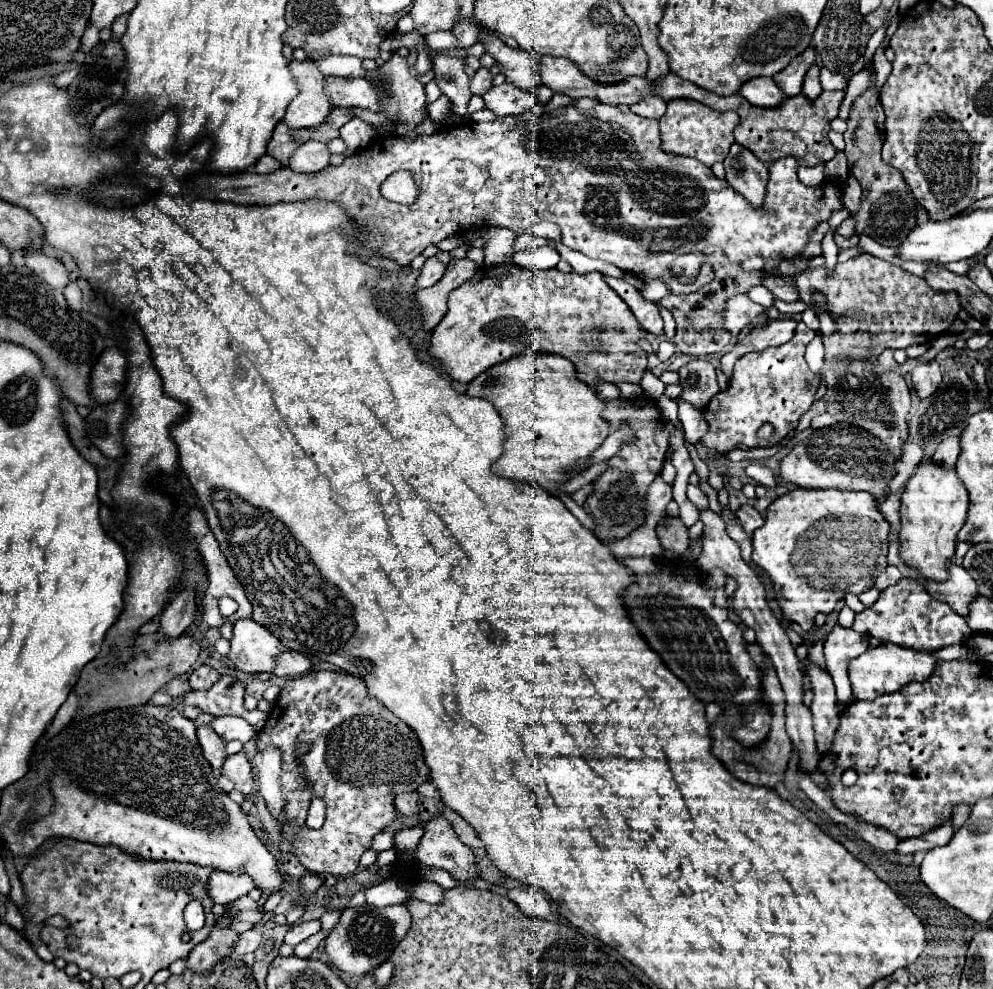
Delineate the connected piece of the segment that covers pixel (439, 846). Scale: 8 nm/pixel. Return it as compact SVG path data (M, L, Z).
M435 817L423 825L425 833L417 851L411 857L403 859L403 867L439 867L451 873L453 879L465 881L477 877L473 851L463 845L453 831L451 823L443 817Z

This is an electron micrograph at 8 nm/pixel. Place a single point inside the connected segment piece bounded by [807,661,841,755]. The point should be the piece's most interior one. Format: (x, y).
(824, 707)

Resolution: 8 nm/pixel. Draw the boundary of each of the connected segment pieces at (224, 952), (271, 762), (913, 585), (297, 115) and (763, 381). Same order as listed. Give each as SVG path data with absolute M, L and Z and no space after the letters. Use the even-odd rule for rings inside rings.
M213 927L213 931L209 933L209 937L195 945L193 951L187 957L187 969L195 971L195 973L209 973L215 969L215 965L219 965L223 959L231 957L233 953L233 945L237 943L239 933L233 929L221 929L221 927Z
M267 747L255 753L253 757L257 777L259 777L259 791L265 797L273 817L281 823L283 815L283 799L281 799L281 785L279 785L279 773L281 773L281 751L275 747Z
M901 579L897 585L881 591L877 603L855 615L853 631L877 637L879 641L891 641L915 651L939 651L951 643L961 643L971 637L967 621L951 611L951 607L933 599L919 581Z
M293 59L289 63L289 69L299 85L299 95L287 107L285 125L289 125L291 129L303 129L323 123L327 113L331 111L331 105L323 89L325 85L323 73L311 59L305 61Z
M789 345L749 353L735 363L729 389L717 393L703 411L703 419L709 423L709 431L701 437L699 443L719 455L733 451L737 445L773 447L799 425L799 419L813 403L819 383L819 377L809 371L807 361L801 355L789 357ZM765 423L773 425L775 435L769 439L757 437L759 427Z

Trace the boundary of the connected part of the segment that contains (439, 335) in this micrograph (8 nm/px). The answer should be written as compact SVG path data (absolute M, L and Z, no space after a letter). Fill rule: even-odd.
M481 265L467 283L449 293L447 305L449 311L441 319L441 323L433 329L427 351L443 365L445 373L451 379L461 383L469 383L491 365L515 357L517 353L521 353L523 347L527 349L529 345L539 345L543 351L567 357L575 365L577 377L591 387L603 379L611 383L619 381L639 383L647 367L647 353L635 345L637 339L645 337L645 331L637 323L627 303L607 285L601 273L579 275L575 271L561 273L557 269L531 271L517 265L495 265L495 267ZM531 323L541 323L541 325L535 329Z

